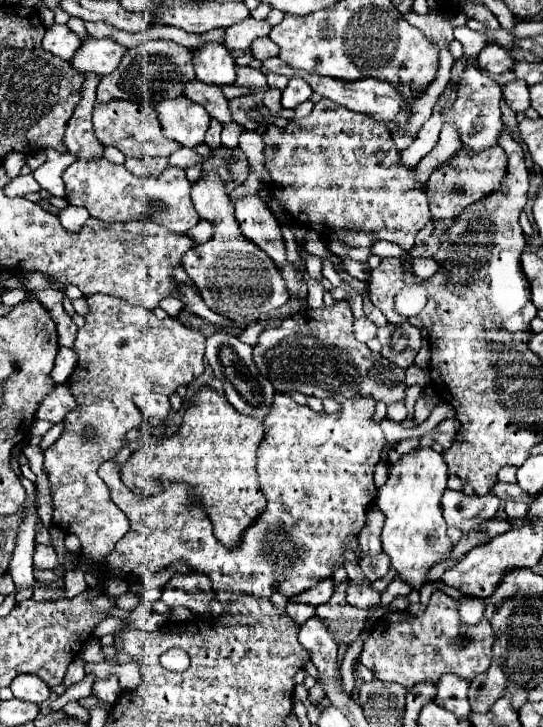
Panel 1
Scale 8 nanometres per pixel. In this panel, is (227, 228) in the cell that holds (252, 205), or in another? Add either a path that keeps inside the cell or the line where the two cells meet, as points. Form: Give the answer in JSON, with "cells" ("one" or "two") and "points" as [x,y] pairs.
{"cells":"two","points":[[234,204],[234,217],[239,225],[239,232],[242,234],[242,237],[245,237],[245,240],[251,241],[251,244],[257,245],[273,261]]}

